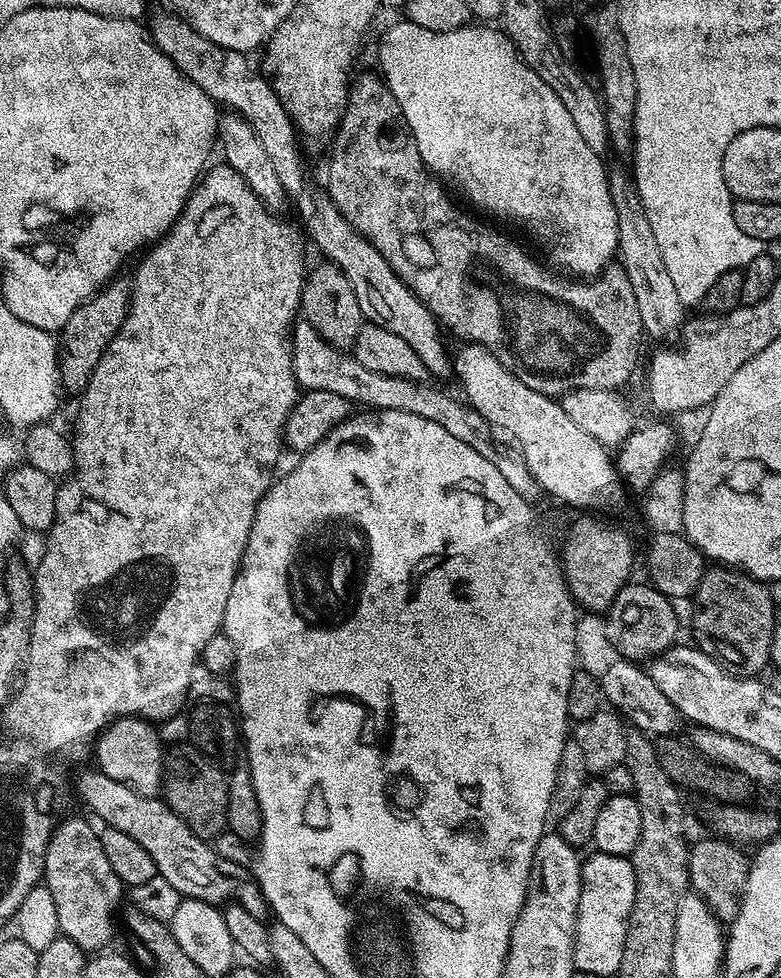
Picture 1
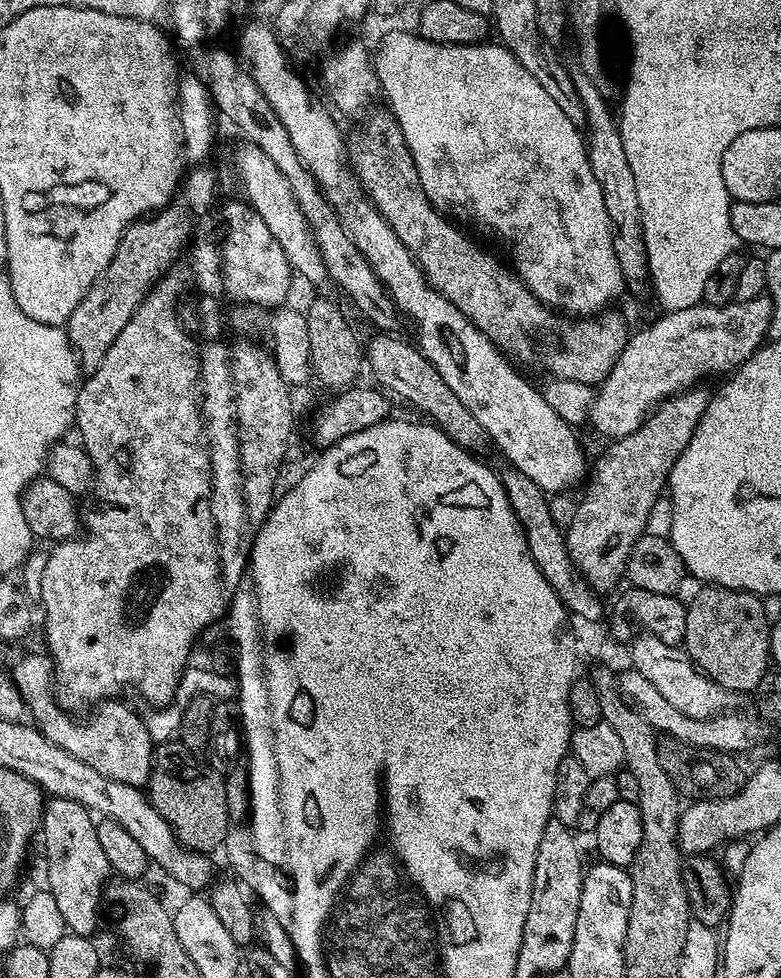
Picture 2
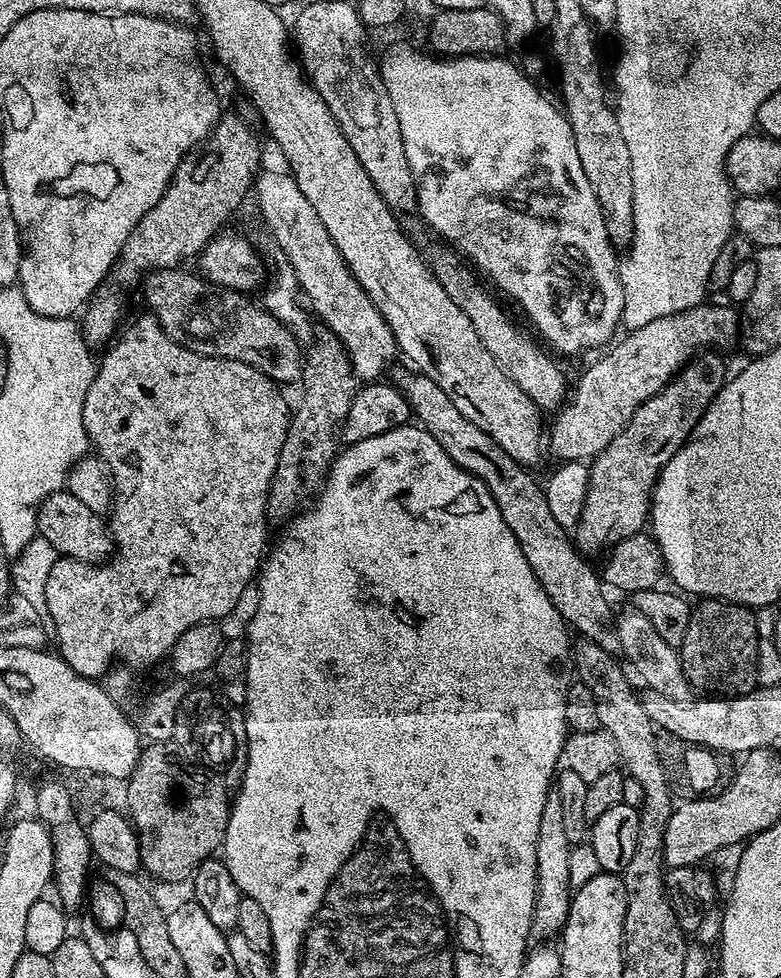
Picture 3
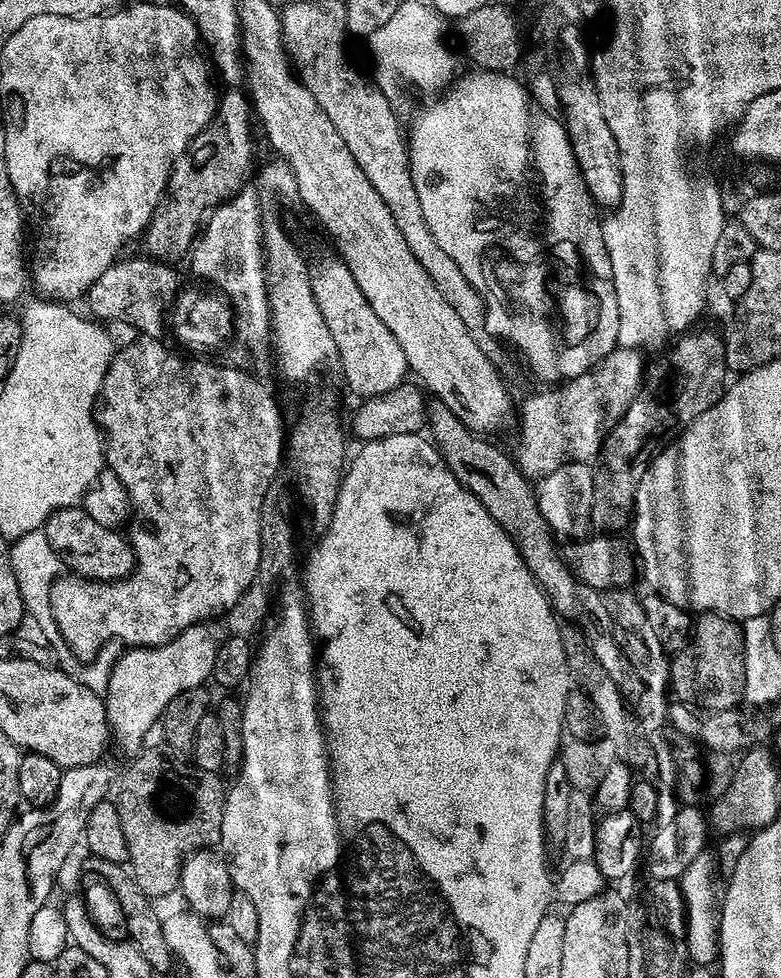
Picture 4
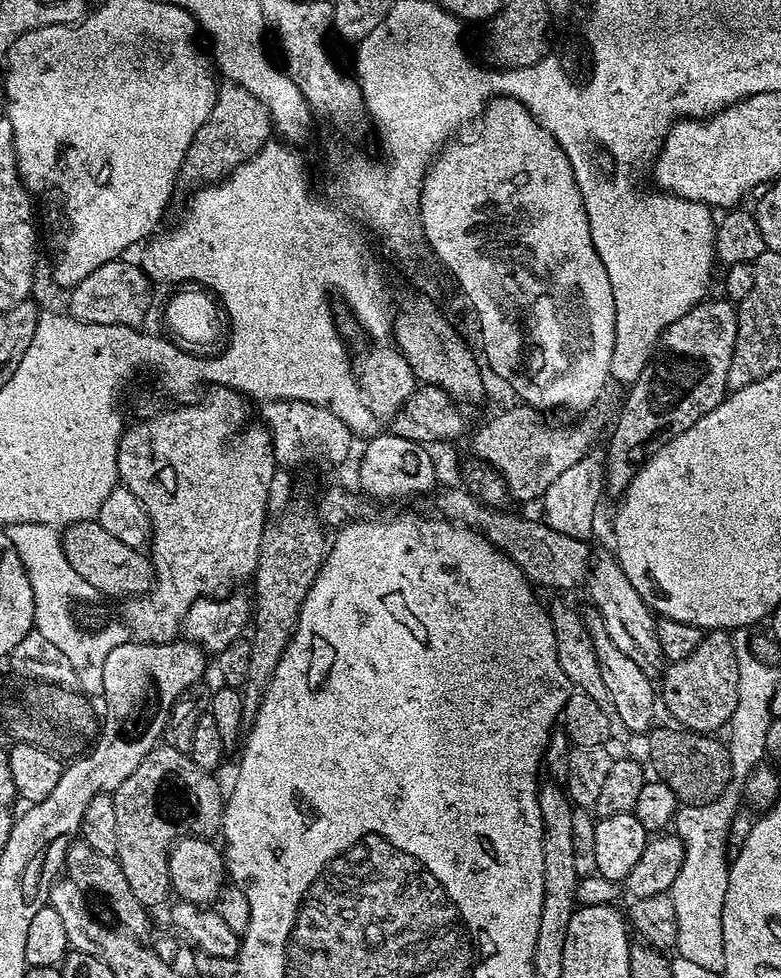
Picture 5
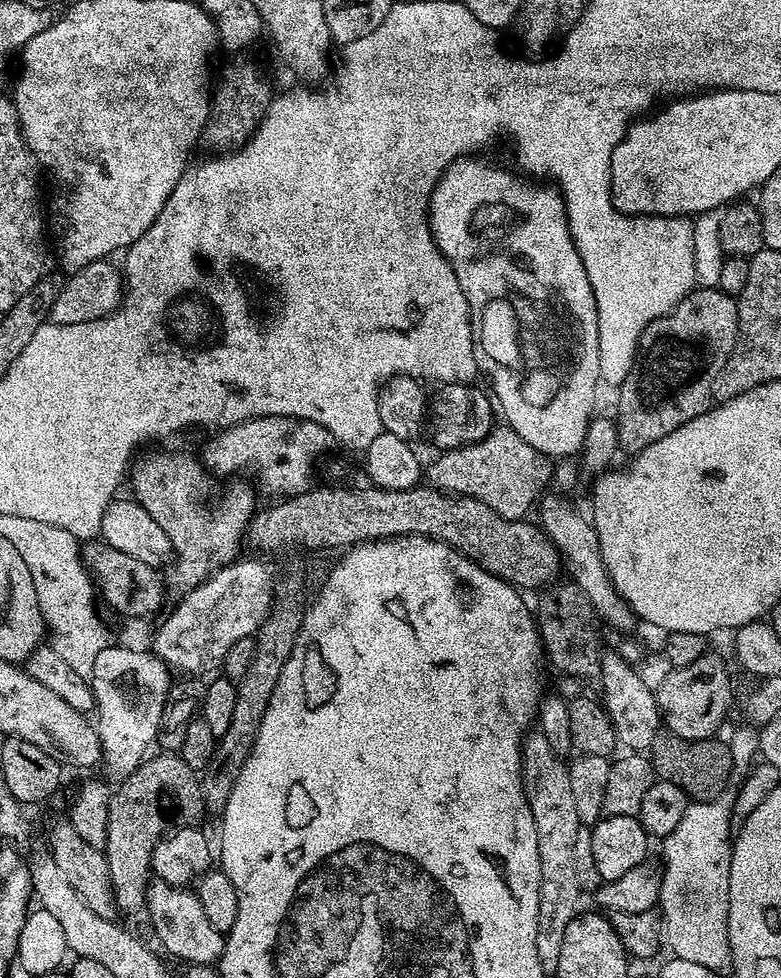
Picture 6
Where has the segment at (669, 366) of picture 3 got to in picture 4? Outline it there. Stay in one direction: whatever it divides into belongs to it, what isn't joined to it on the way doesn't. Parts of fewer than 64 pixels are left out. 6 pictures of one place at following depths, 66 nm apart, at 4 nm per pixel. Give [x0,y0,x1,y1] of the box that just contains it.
[514,346,646,482]

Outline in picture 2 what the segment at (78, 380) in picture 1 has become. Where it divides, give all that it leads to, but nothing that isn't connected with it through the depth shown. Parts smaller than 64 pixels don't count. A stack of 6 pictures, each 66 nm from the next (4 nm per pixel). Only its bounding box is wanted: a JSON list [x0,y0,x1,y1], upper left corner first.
[66,166,220,373]

